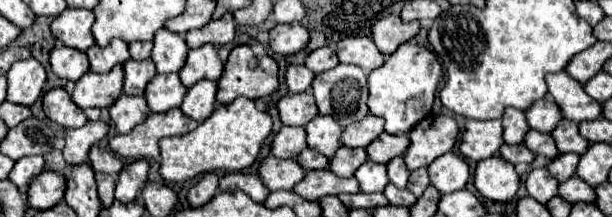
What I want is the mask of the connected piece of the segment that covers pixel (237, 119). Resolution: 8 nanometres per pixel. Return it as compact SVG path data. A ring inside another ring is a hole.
M237 98L231 104L217 104L213 114L191 134L167 136L159 140L159 174L167 182L185 182L213 170L239 172L253 164L263 140L271 134L271 124L271 116L259 110L249 98Z

